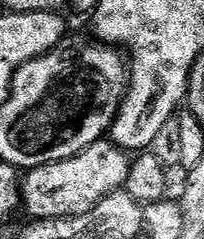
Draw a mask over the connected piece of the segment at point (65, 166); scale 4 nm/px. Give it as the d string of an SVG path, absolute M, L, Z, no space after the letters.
M104 137L89 149L85 149L65 161L32 167L21 179L22 210L24 212L27 210L32 215L30 218L35 221L40 219L71 219L75 215L89 213L105 197L114 195L116 191L122 191L126 188L132 160L132 156L122 147L112 143L110 138Z

